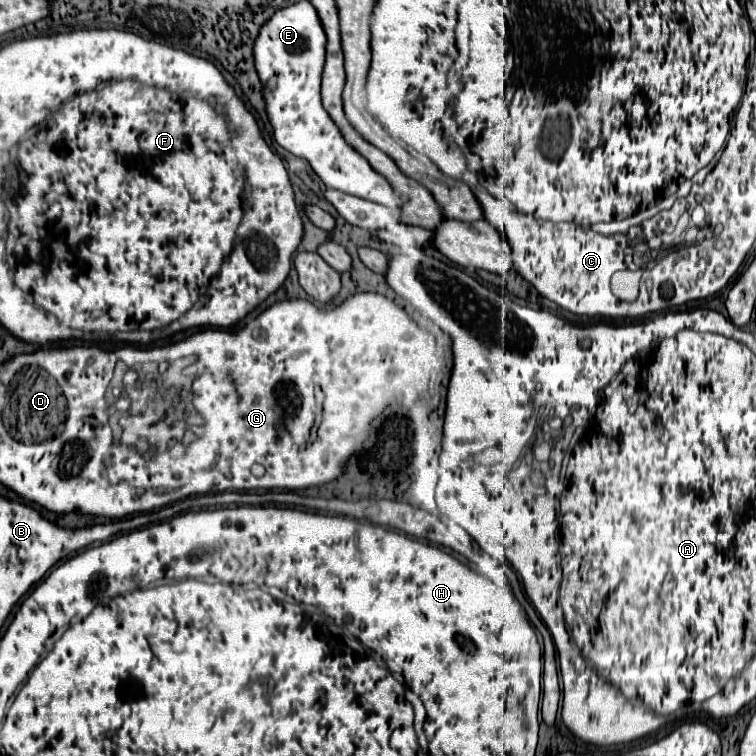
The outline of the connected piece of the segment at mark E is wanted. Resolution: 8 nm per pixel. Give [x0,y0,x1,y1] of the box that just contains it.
[253,1,401,209]

